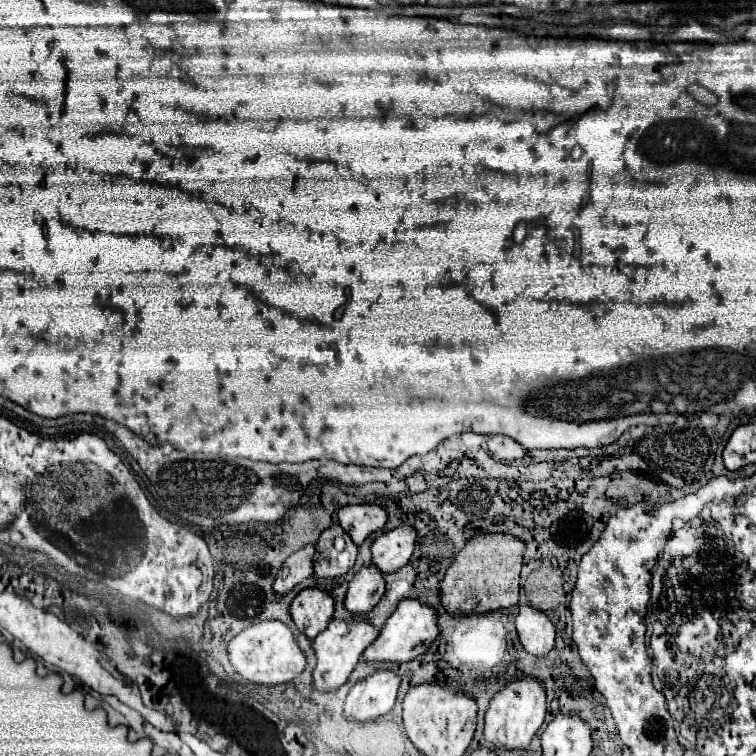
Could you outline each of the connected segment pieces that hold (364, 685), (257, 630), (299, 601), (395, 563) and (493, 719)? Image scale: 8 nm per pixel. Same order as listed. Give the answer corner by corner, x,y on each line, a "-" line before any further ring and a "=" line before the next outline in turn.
377,671
357,681
345,699
343,717
365,723
389,713
395,705
399,683
401,679
391,671
=
263,621
253,627
243,629
239,635
235,635
227,645
227,657
233,665
235,673
251,685
261,687
275,687
293,681
307,665
301,649
293,641
293,633
287,625
281,621
=
303,589
289,607
291,619
307,639
315,639
333,617
333,599
321,589
=
403,525
395,527
383,535
379,535
371,545
373,565
381,569
381,573
399,571
409,563
415,547
415,529
=
521,673
511,685
501,689
495,699
491,699
487,715
485,715
485,731
483,737
487,745
505,745
505,749
527,749
539,727
545,719
545,689
541,683

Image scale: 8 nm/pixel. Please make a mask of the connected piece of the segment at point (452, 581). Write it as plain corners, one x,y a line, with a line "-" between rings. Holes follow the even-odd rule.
477,535
453,559
443,581
439,583
439,599
443,609
451,617
465,617
471,613
487,613
503,607
517,605
519,599
519,571
525,545
513,535
-
475,599
475,605
467,611
467,601

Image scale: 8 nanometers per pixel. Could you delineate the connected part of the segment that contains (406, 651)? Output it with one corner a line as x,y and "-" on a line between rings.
403,599
395,613
387,619
385,627
381,629
379,637
363,651
363,661
387,661
387,663
405,663
415,659
417,655
425,653
429,643
439,635
437,621
435,621
435,611
421,601
415,599

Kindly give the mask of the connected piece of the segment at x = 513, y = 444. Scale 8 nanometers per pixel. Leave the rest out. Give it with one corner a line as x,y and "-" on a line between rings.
493,435
487,439
487,447
491,449
493,455
497,455
501,461
519,461
525,457
525,449
523,445
519,445
517,441
505,437
505,435

